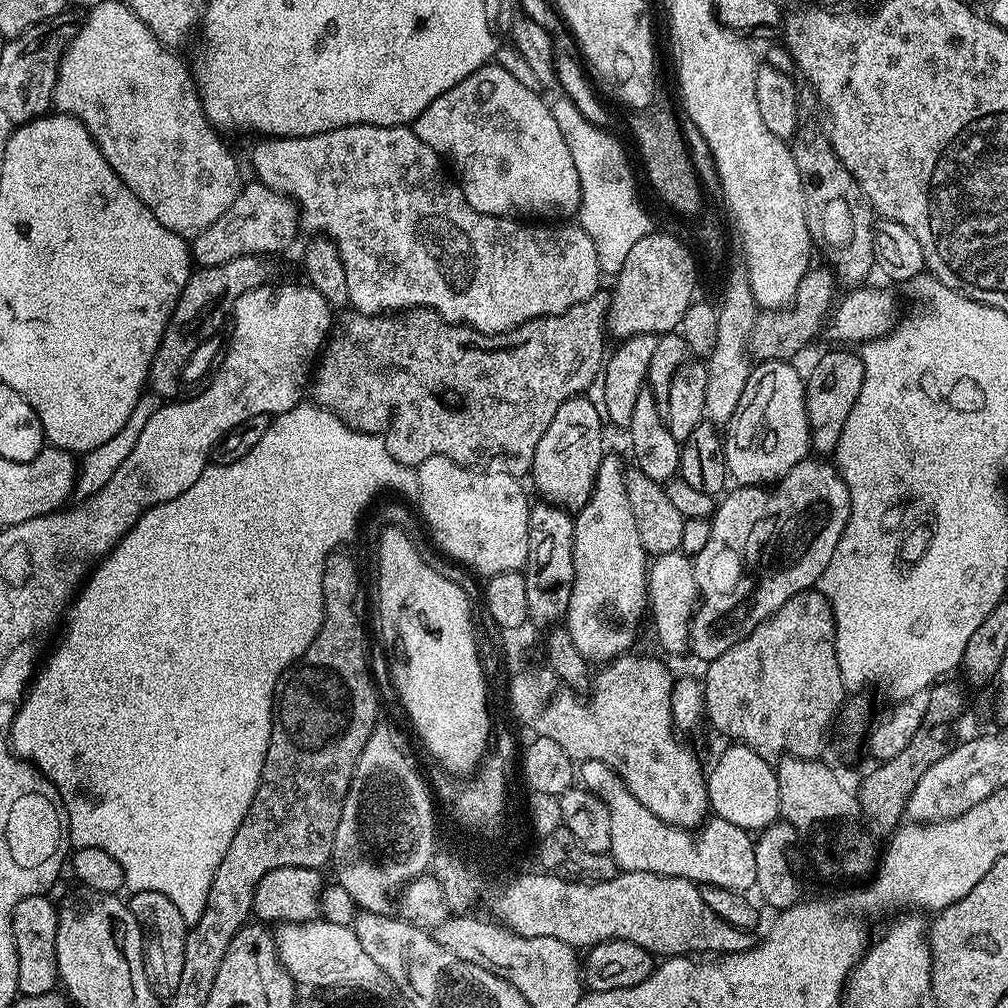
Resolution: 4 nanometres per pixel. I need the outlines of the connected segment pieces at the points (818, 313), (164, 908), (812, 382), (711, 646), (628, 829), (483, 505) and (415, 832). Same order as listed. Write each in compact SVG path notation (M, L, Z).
M809 267L798 286L796 297L792 299L788 307L757 311L754 330L748 339L751 359L756 362L765 360L795 361L797 359L795 356L819 334L820 327L823 324L825 327L826 317L837 299L836 290L838 291L838 283L831 267Z
M154 890L134 892L130 896L130 904L144 938L144 969L150 990L154 990L161 1002L167 1002L172 999L174 990L178 990L178 982L182 982L182 958L186 954L189 925L185 924L178 906L174 906L166 894L158 894Z
M844 351L848 352L826 353L813 366L812 373L807 373L804 382L811 451L820 452L816 454L835 453L838 442L842 438L842 430L846 430L846 418L850 418L850 410L854 410L854 402L858 402L858 393L862 390L862 378L864 377L862 358L855 351Z
M816 458L798 462L790 474L771 486L733 487L733 492L729 491L717 503L710 517L710 539L694 558L694 578L698 582L700 599L688 630L688 648L701 662L726 654L730 646L742 642L746 634L786 606L794 594L815 589L826 566L830 566L830 558L834 558L834 550L850 518L850 494L835 463L828 461L827 464L824 458L812 459Z
M585 760L579 765L578 780L588 791L596 793L610 810L610 842L612 843L610 854L615 858L616 867L620 872L649 872L692 881L696 876L708 876L708 872L716 868L716 852L708 856L708 852L704 852L704 840L692 840L692 830L676 828L672 824L654 818L654 814L650 814L650 810L646 810L646 806L642 806L642 802L638 802L634 794L628 792L624 781L613 768L607 768L597 760Z
M445 456L426 458L416 468L420 499L418 507L432 531L434 539L448 556L460 564L481 572L484 578L491 578L503 572L519 572L528 560L528 513L530 500L524 497L524 488L519 479L501 472L478 472L463 468Z
M378 726L370 734L356 763L352 781L338 818L330 868L336 871L335 883L341 884L359 909L389 915L398 900L398 893L412 880L431 869L436 845L436 820L433 794L423 775L416 773L410 757L400 745L400 736L392 728Z

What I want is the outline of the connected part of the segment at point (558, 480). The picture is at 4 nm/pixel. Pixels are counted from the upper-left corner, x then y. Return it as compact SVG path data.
M587 395L571 396L558 406L558 414L554 414L546 434L542 434L542 442L538 442L538 450L534 450L530 473L530 480L536 483L547 503L565 510L578 510L588 501L594 490L596 471L606 455L604 426L605 421L594 410Z

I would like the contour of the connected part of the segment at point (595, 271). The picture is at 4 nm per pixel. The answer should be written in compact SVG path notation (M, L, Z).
M355 124L313 136L277 136L260 138L257 141L252 148L252 168L256 171L255 179L296 203L305 233L308 231L312 232L308 234L323 234L336 243L338 254L342 258L342 266L346 270L346 287L350 290L348 302L357 312L367 316L378 316L400 314L405 310L427 310L436 313L440 319L448 321L449 324L462 324L491 334L508 332L511 328L517 328L527 320L536 320L539 316L557 316L570 310L570 306L584 304L586 298L595 296L601 291L602 273L598 262L598 250L590 234L586 234L583 228L572 222L565 223L568 224L565 228L556 228L560 226L539 228L536 225L539 223L536 222L521 222L510 216L491 216L474 210L474 206L466 202L459 183L446 171L441 157L436 155L433 148L426 146L426 142L422 142L422 138L418 138L418 134L411 127L383 128L373 124Z

